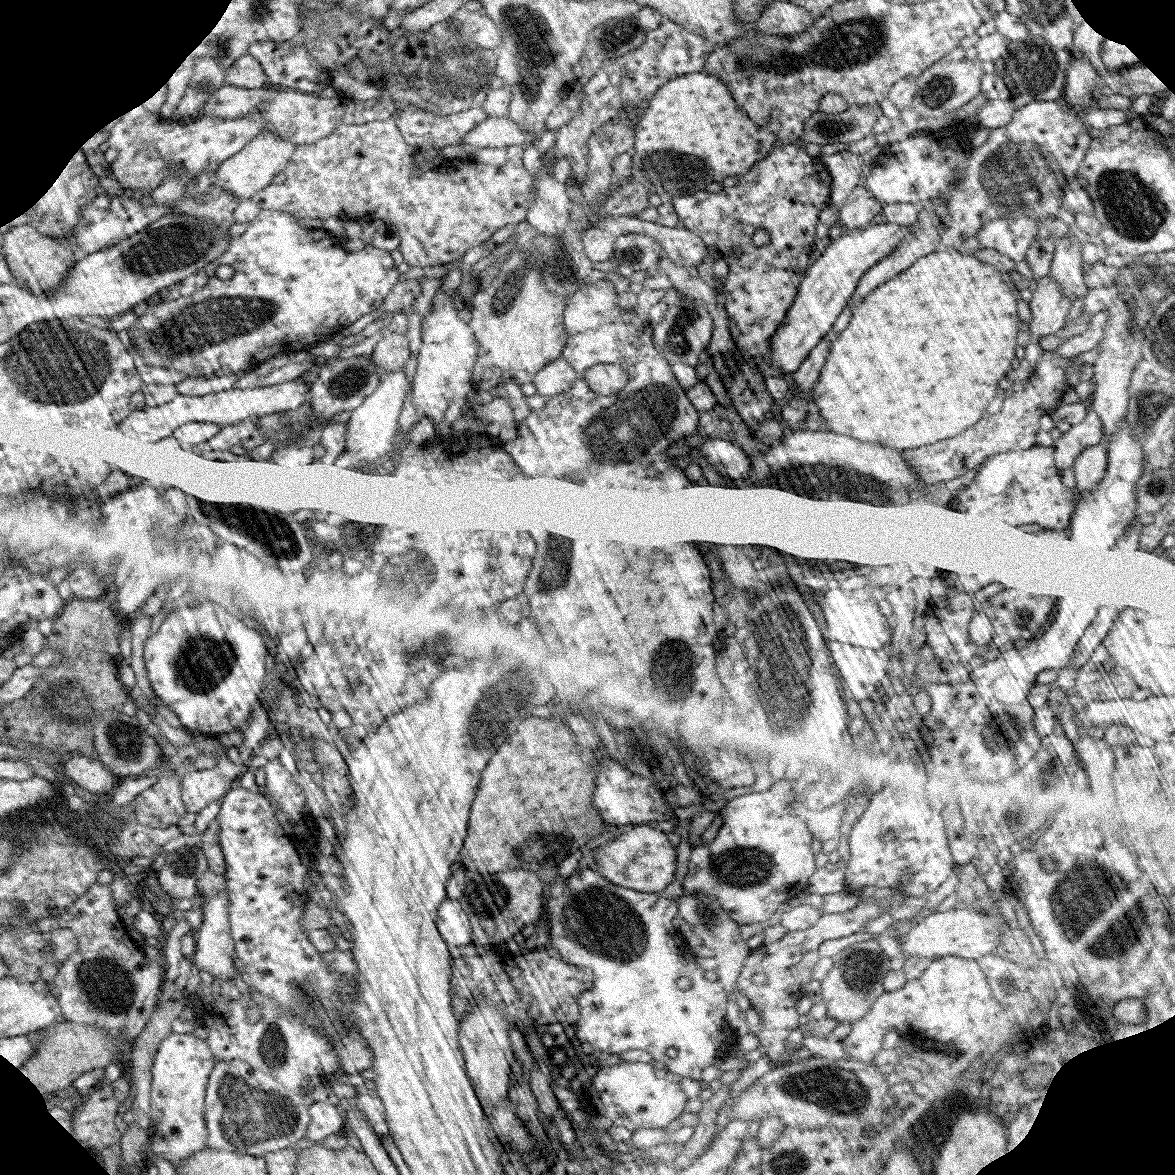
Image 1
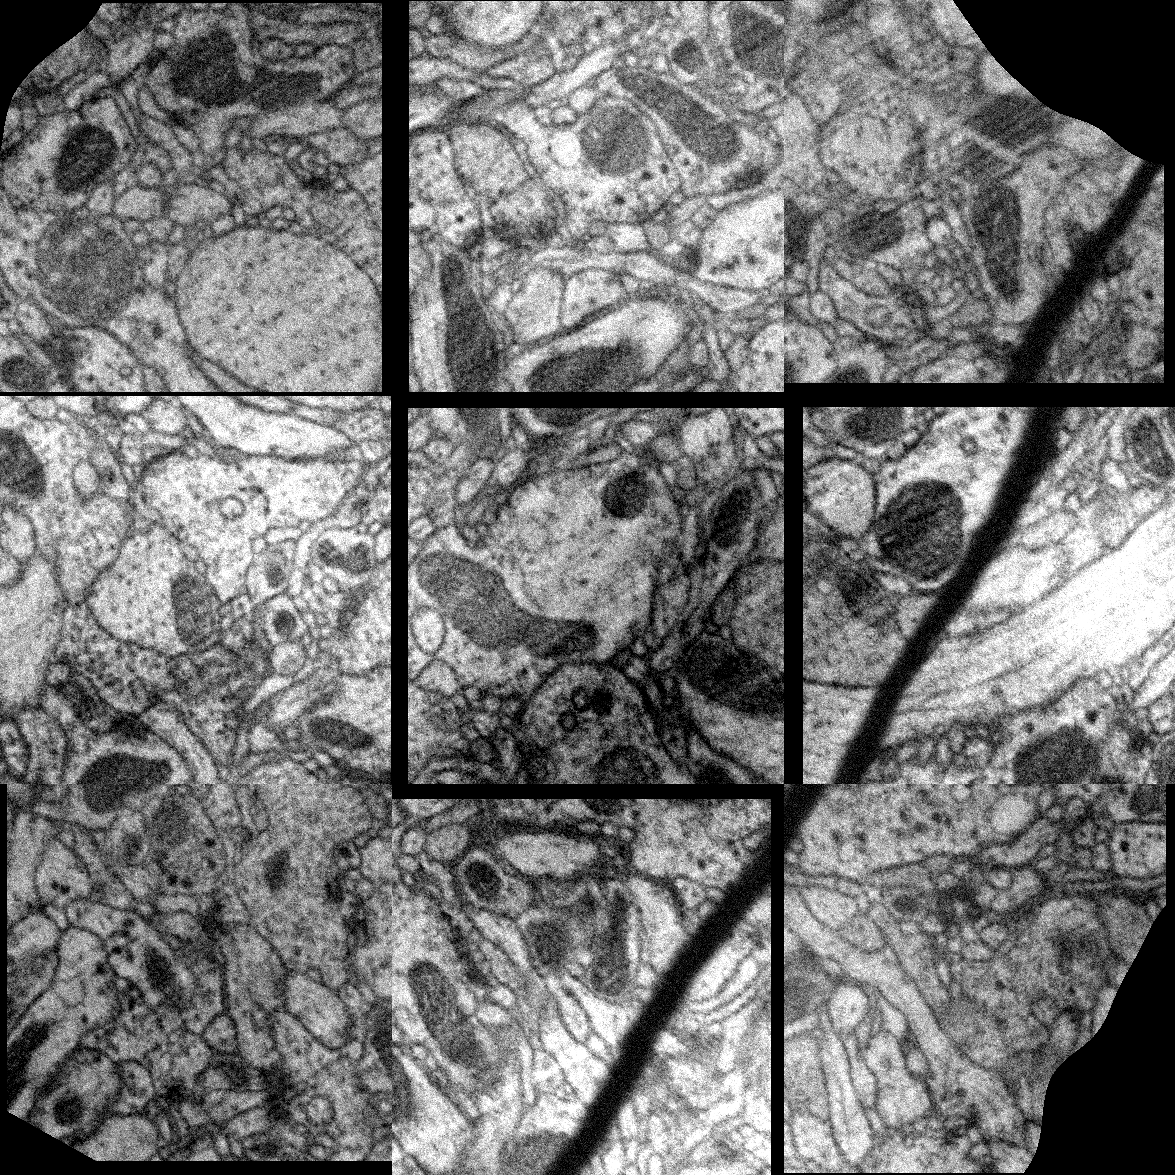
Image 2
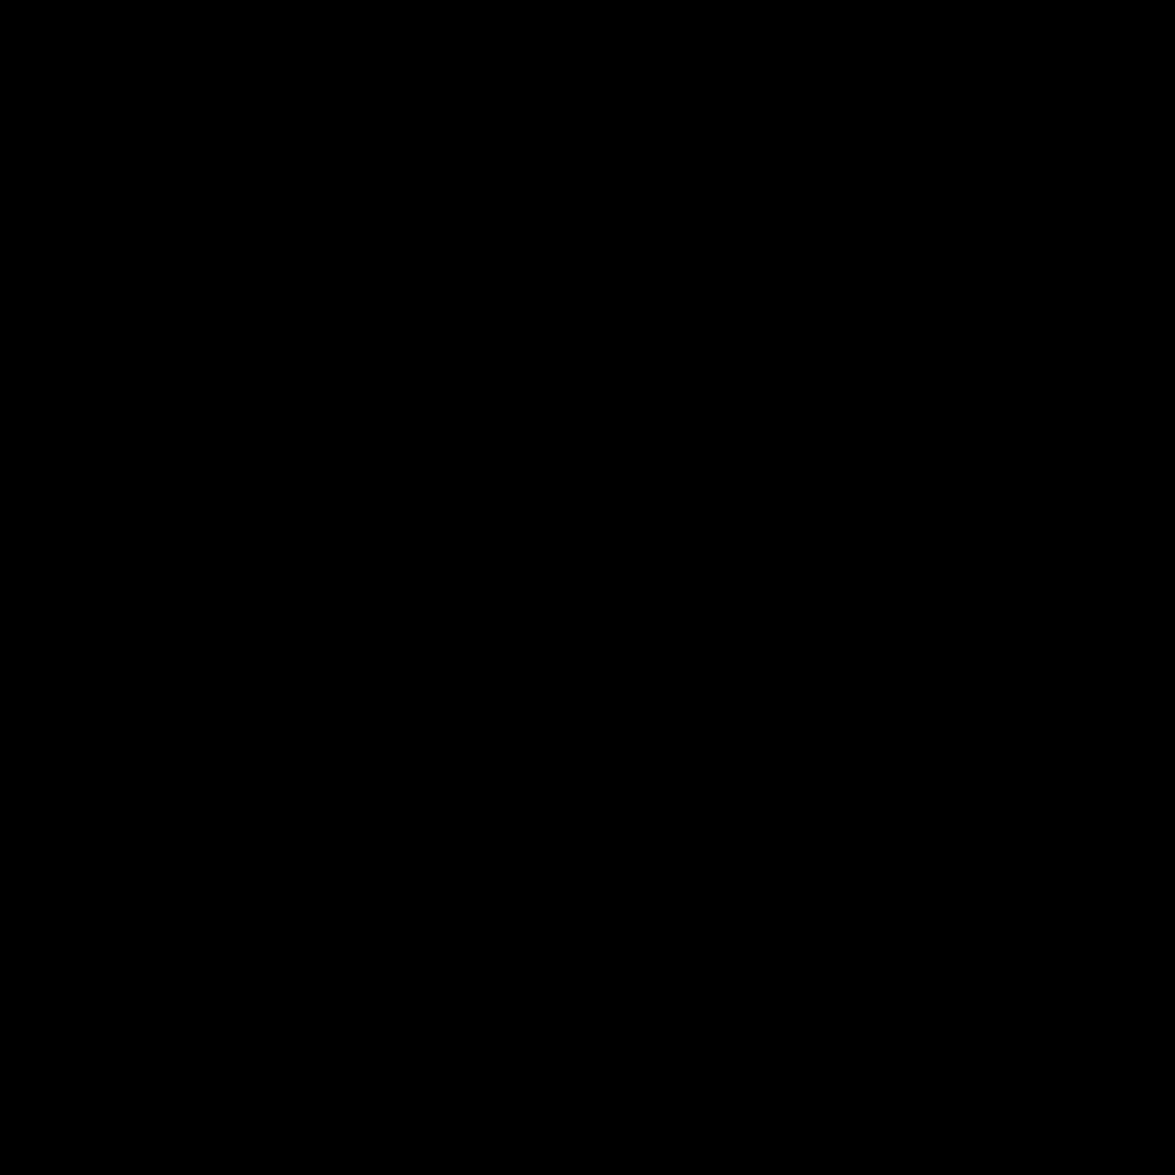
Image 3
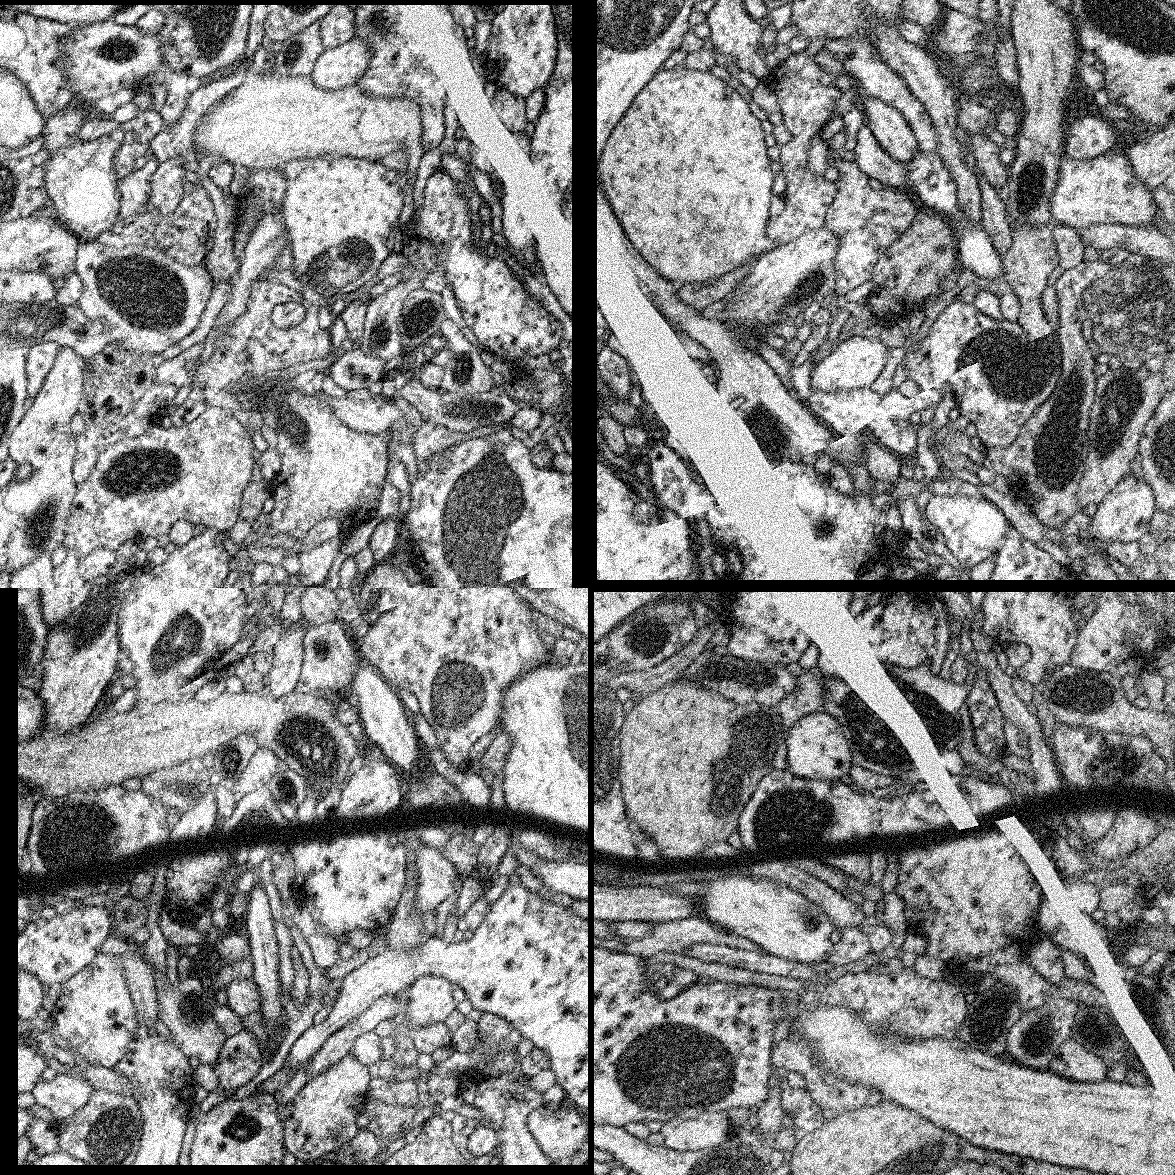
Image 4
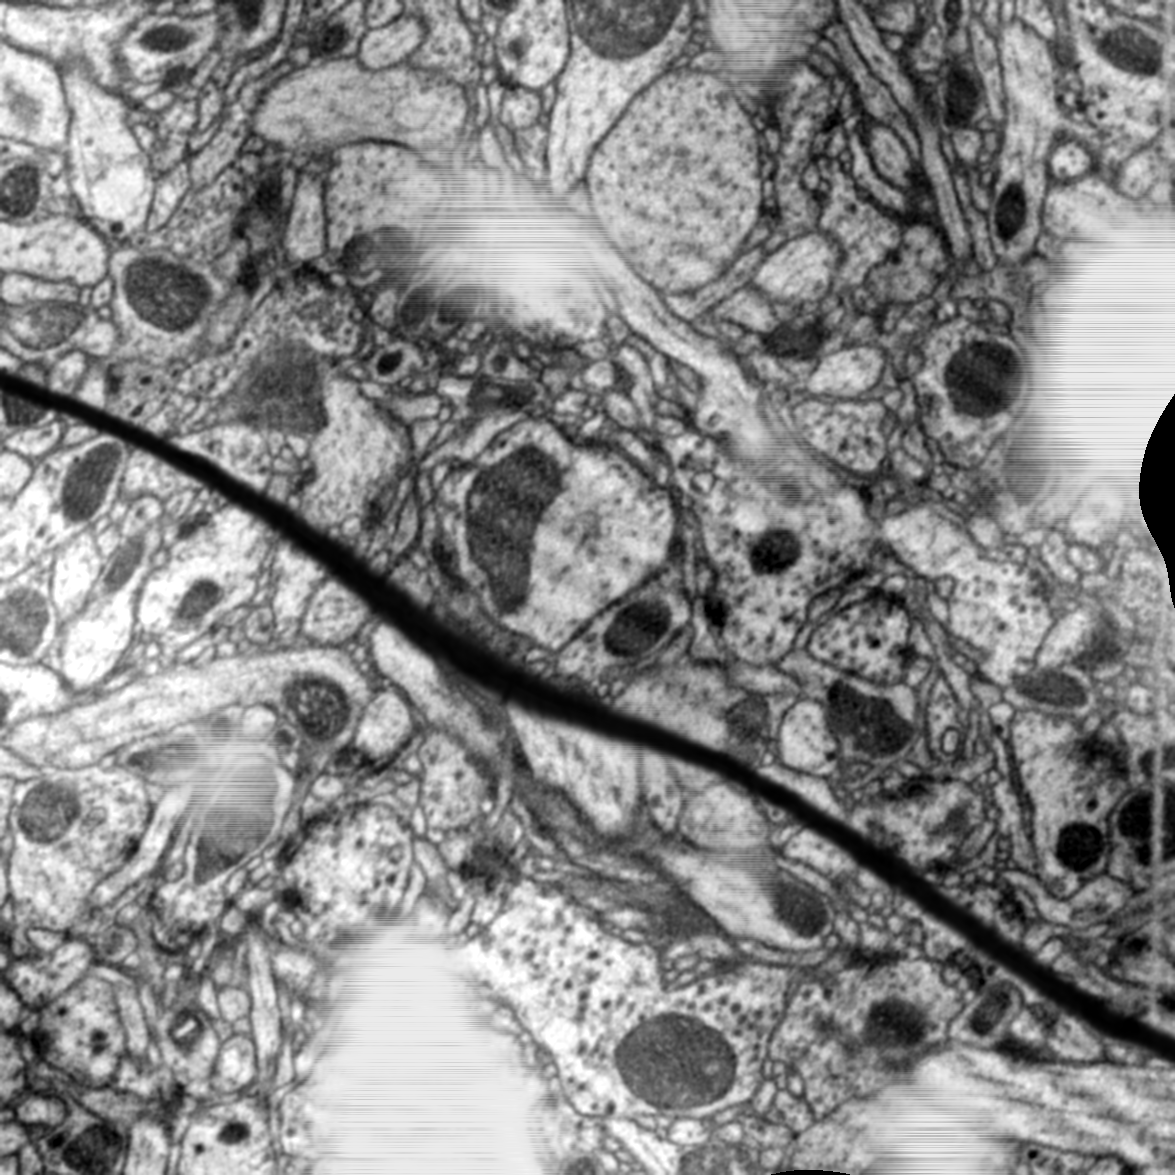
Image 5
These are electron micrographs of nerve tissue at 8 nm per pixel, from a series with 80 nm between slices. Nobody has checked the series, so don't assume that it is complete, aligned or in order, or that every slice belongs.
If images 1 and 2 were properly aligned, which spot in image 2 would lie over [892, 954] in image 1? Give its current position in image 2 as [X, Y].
[838, 208]

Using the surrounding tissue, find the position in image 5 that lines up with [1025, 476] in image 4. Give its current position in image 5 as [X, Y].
[993, 490]

